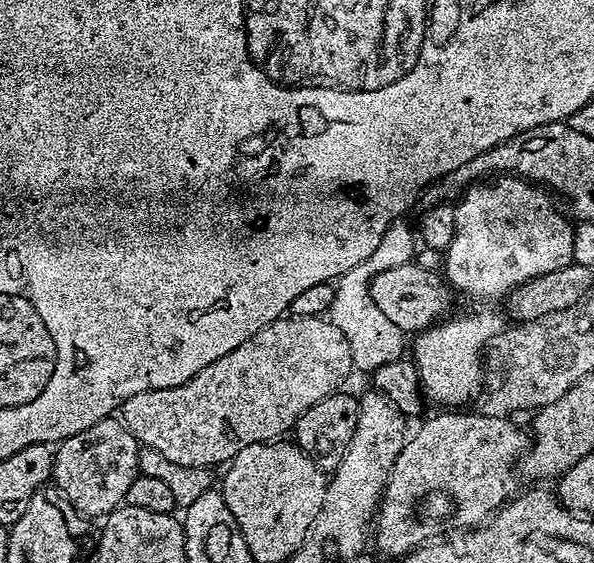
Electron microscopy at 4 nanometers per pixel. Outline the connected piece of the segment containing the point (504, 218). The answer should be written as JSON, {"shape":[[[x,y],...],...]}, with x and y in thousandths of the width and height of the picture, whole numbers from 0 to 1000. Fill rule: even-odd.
{"shape":[[[837,311],[828,318],[811,318],[785,334],[774,345],[773,355],[766,364],[766,414],[756,437],[746,446],[746,490],[764,515],[778,513],[783,520],[798,520],[803,528],[823,528],[828,520],[848,522],[852,517],[862,517],[874,506],[884,504],[896,492],[906,492],[914,485],[926,485],[936,478],[960,469],[965,464],[965,410],[966,401],[958,400],[960,387],[938,373],[939,359],[926,337],[896,323],[886,321],[882,314],[865,314],[862,311]]]}

